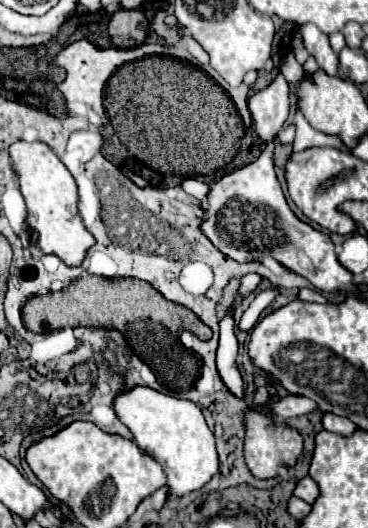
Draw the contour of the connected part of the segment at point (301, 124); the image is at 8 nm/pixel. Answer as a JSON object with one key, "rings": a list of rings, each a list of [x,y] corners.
{"rings":[[[296,108],[294,110],[294,126],[296,126],[296,138],[294,138],[294,152],[302,152],[306,148],[314,148],[314,146],[328,146],[332,144],[338,150],[346,150],[342,146],[342,142],[336,136],[328,136],[322,134],[318,130],[314,130],[302,116],[302,112]]]}

